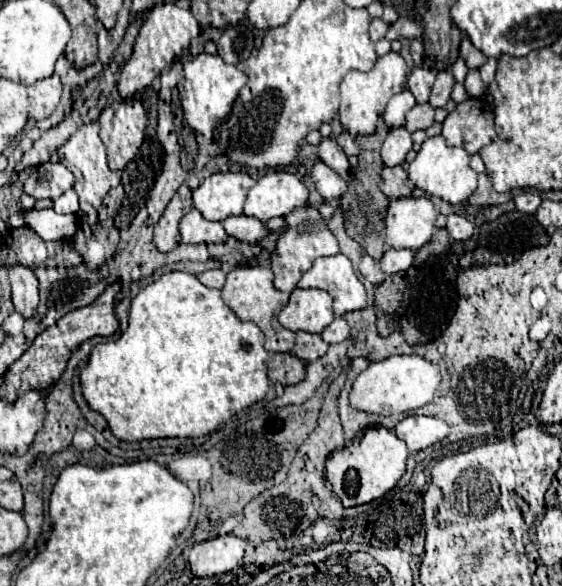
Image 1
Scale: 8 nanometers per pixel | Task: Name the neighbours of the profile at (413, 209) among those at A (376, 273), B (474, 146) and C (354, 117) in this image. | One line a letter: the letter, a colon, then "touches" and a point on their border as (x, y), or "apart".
A: apart
B: apart
C: apart

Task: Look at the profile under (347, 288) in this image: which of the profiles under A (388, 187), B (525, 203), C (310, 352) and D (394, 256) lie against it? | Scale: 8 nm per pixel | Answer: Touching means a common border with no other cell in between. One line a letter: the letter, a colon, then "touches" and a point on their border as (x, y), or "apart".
A: apart
B: apart
C: apart
D: apart

